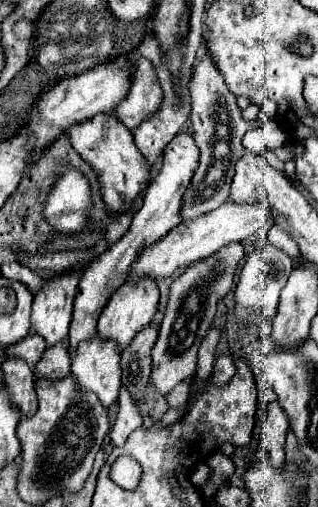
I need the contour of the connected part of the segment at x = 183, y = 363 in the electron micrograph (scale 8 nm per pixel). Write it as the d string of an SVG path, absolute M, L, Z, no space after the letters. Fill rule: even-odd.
M235 242L235 244L223 246L211 258L205 258L205 260L193 264L183 276L173 280L171 294L169 294L169 306L167 306L165 318L161 322L159 338L157 338L153 352L151 352L153 354L151 384L159 394L167 394L179 382L195 376L199 344L201 344L205 332L213 324L217 300L223 298L233 284L233 274L235 274L237 262L241 258L243 258L243 246L239 242ZM199 290L203 290L205 306L197 306L197 292Z

